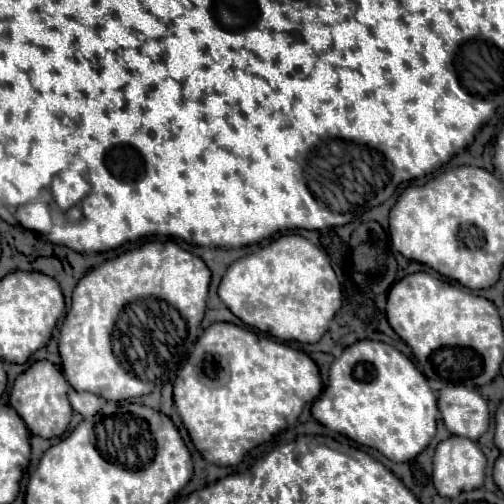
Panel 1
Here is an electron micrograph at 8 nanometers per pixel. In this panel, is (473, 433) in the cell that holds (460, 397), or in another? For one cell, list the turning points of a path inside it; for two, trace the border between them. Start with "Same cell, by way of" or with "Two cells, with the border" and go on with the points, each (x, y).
Same cell, by way of (484, 411), (474, 431)

